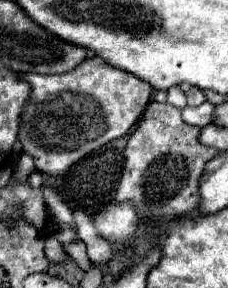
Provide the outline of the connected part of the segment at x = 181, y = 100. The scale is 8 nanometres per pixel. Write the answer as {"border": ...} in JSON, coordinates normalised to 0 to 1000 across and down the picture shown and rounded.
{"border":[[[763,299],[763,306],[746,306],[737,313],[737,354],[754,361],[754,368],[772,368],[772,375],[807,375],[816,368],[816,326],[781,306],[781,299]]]}

